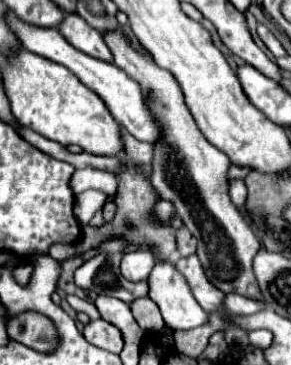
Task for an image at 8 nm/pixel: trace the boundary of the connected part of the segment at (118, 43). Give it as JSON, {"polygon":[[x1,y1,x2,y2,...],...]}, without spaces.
{"polygon":[[121,26,103,32,103,40,113,52,117,66,141,84,143,92,147,92,151,108,155,108,155,112,159,112,159,116,167,120,167,128,171,128,171,136,167,136,163,144,155,144,151,186,155,188,157,196,175,204,179,218,199,240,197,256,211,284,223,292,237,292,241,296,261,300,261,292,251,270,251,260,261,244,247,220,229,200,227,168,231,162,227,154,207,142,207,138,201,134,189,108,185,106,181,86,177,84,173,74,159,68,147,52,135,48,129,36,123,34]]}

